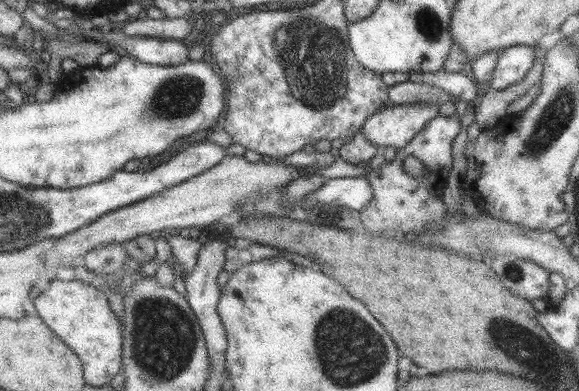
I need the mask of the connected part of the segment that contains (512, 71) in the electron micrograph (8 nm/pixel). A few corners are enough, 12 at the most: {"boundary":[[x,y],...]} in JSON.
{"boundary":[[533,48],[500,49],[489,87],[522,81],[534,61]]}

